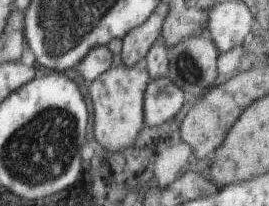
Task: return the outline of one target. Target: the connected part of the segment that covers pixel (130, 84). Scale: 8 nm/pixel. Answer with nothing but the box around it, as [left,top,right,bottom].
[89,62,150,153]

